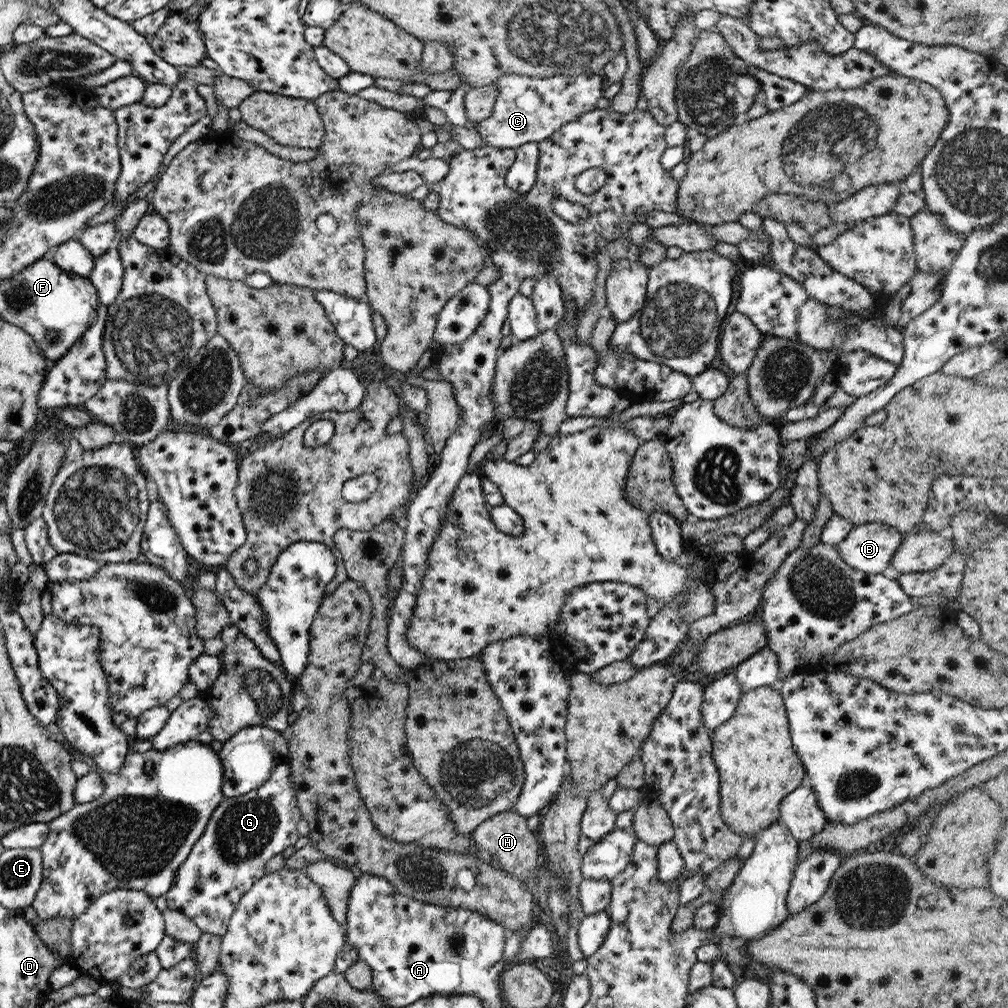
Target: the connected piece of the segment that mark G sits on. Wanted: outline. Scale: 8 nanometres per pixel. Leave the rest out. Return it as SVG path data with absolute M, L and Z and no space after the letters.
M288 763L276 766L272 776L260 788L242 796L225 797L212 813L202 836L194 843L187 859L178 869L173 885L166 893L167 908L179 910L191 918L203 932L223 937L242 895L265 875L266 862L298 840L297 826L302 819Z

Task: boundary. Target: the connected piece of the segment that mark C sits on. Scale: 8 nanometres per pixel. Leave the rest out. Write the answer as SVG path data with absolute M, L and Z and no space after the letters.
M582 73L576 77L528 77L518 74L504 75L494 86L499 86L492 114L478 122L477 130L489 146L518 149L528 142L540 143L560 130L567 122L578 120L583 114L596 109L607 86L602 73Z

